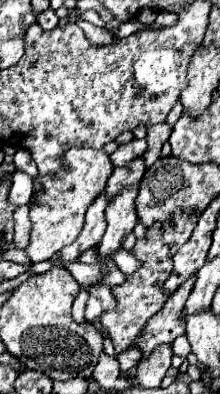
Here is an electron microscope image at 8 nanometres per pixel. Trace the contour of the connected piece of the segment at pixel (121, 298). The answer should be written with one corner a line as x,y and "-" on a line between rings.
173,212
173,216
165,224
153,224
153,228
147,228
147,234
135,242
131,252
141,262
141,266
131,276
127,276
123,284
111,288
117,300
117,306
105,312
105,316
101,316
101,324
103,328
109,330
111,342
115,346
115,354
121,354
123,350
127,350
133,344
133,340
145,330
145,324
149,322
149,318
157,314
159,308
167,302
169,296
163,292
163,284
171,276
173,256
189,240
197,220
199,216
193,216
193,212

